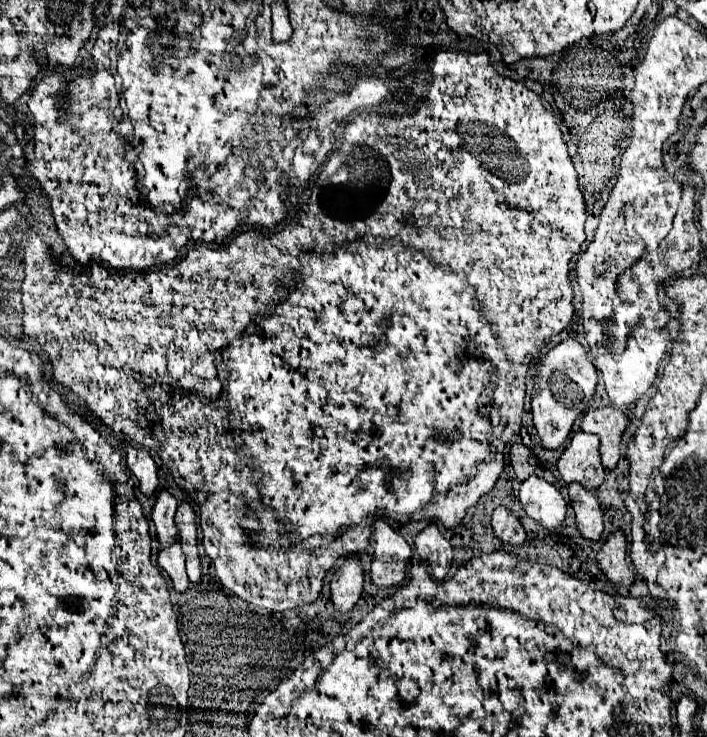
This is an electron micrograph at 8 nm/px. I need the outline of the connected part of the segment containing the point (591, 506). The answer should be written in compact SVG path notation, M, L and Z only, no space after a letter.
M572 482L568 486L570 492L570 504L574 508L576 516L576 528L582 538L586 540L600 540L602 534L602 508L598 504L598 498L594 492L586 490L582 484Z

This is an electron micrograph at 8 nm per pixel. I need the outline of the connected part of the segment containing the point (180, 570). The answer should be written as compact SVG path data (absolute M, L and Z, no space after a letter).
M178 542L170 544L170 546L162 546L160 554L158 554L158 564L160 568L164 568L164 572L170 576L172 580L172 588L180 594L184 594L188 590L188 576L186 576L186 568L184 568L184 554Z

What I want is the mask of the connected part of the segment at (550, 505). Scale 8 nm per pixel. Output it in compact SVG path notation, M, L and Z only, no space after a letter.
M530 476L520 486L520 502L526 514L542 528L554 530L564 522L566 502L562 494L544 478Z

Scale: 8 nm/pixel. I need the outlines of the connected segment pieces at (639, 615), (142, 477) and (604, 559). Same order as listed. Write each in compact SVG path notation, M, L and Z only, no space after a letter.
M616 595L615 599L617 599L618 606L613 613L615 618L621 622L641 624L644 620L650 620L652 616L656 615L654 609L645 608L639 599L621 595Z
M136 446L126 448L126 466L138 478L138 488L144 496L152 496L158 490L158 468L152 456Z
M622 532L610 534L604 542L602 550L596 556L596 562L604 576L614 582L616 586L630 586L634 584L634 574L626 564L626 538Z

